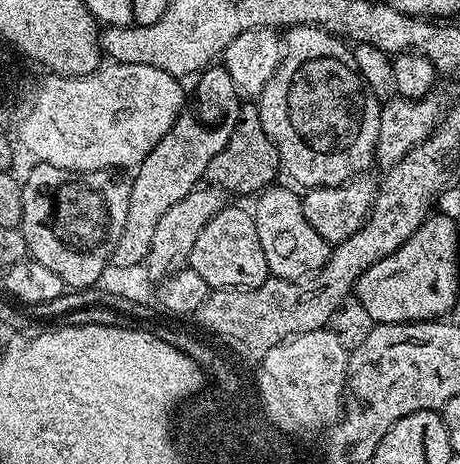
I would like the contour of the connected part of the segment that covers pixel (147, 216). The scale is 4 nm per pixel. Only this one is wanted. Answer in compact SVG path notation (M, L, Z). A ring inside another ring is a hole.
M214 63L201 70L198 79L194 93L192 89L192 100L183 108L168 135L164 135L164 139L160 139L160 143L156 143L156 147L152 147L152 151L148 151L146 158L133 170L128 219L114 248L113 264L140 265L149 258L156 223L160 223L160 218L172 206L180 203L184 195L199 188L206 176L208 163L212 163L212 159L224 151L224 143L228 143L236 127L240 94L232 75L221 64Z

